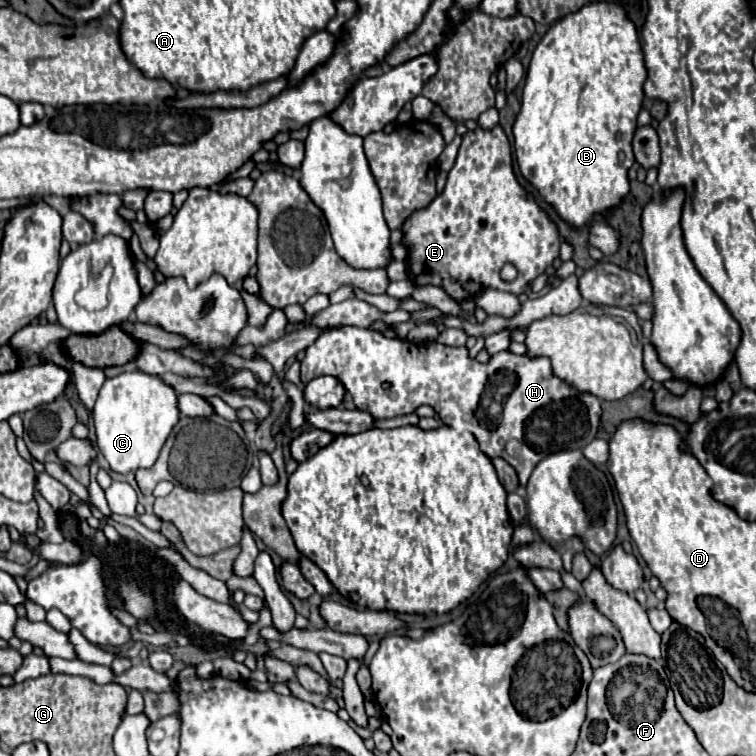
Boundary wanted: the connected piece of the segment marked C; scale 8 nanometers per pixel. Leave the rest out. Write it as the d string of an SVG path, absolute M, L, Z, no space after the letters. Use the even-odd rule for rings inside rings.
M123 372L105 380L93 408L97 450L111 472L129 474L139 468L151 468L179 420L177 394L159 376L145 372Z

